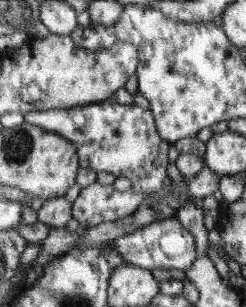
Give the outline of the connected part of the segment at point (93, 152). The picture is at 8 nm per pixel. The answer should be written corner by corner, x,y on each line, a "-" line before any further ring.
113,98
72,109
30,111
22,115
24,122
54,131
72,141
80,157
80,169
106,171
116,177
127,177
132,188
140,193
160,193
166,185
173,183
168,175
171,142
162,139
150,107
142,109
133,103
120,105

